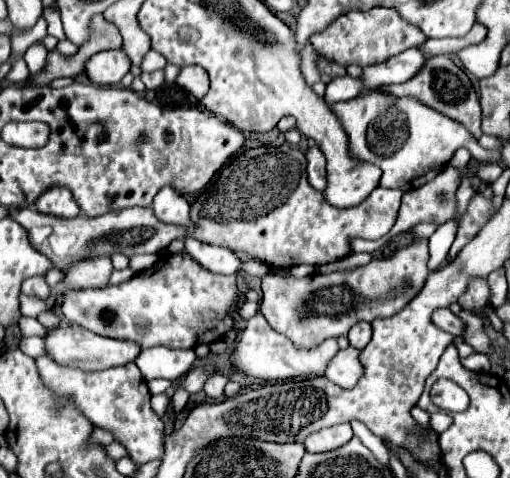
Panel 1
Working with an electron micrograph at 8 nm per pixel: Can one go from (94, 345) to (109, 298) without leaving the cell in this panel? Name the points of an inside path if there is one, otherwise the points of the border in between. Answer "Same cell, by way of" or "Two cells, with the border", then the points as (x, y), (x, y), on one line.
Two cells, with the border (69, 323), (78, 324), (95, 334), (106, 336), (107, 338), (136, 342), (142, 351)

